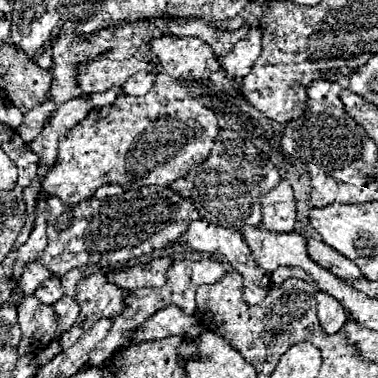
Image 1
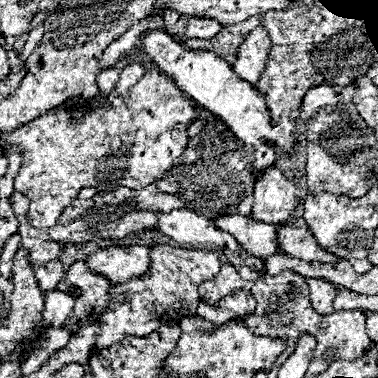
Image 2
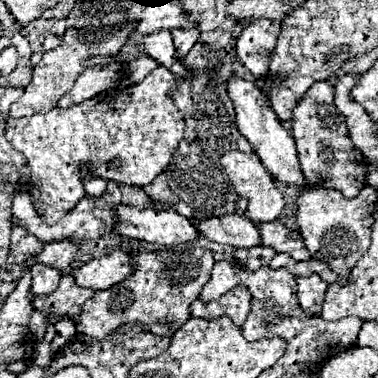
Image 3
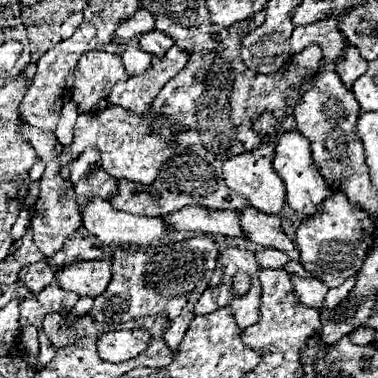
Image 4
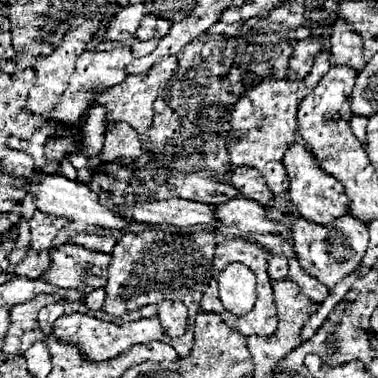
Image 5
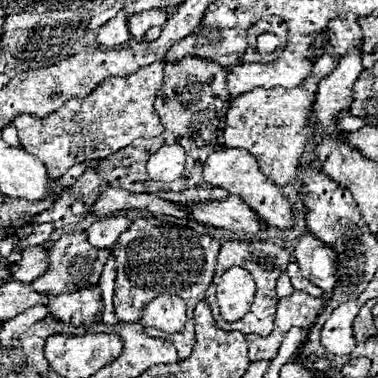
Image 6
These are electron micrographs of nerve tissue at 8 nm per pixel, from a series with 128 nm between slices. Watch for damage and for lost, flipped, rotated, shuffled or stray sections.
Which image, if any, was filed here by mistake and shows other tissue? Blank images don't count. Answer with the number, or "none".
none

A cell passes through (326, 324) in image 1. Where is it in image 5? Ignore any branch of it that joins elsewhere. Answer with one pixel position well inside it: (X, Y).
(312, 289)

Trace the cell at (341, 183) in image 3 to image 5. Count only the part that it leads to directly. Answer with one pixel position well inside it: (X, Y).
(324, 117)

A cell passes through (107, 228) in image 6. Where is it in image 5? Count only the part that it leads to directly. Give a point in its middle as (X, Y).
(94, 242)

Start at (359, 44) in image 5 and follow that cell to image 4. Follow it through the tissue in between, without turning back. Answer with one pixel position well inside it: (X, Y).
(354, 65)

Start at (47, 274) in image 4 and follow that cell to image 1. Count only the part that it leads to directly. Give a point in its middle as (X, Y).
(49, 293)

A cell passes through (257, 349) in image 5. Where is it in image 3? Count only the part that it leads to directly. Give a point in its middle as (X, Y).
(312, 341)

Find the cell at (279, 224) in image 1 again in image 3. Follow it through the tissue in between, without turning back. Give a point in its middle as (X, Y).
(250, 179)

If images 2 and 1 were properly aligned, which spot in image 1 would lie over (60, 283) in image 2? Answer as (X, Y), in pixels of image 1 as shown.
(62, 298)

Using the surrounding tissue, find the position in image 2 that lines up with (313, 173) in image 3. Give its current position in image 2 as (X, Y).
(324, 169)

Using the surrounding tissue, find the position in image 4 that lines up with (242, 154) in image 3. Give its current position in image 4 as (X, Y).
(249, 160)

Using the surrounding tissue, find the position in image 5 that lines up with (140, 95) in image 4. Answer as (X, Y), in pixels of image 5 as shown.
(141, 92)

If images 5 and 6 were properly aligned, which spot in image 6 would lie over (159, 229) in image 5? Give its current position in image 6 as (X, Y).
(157, 222)

